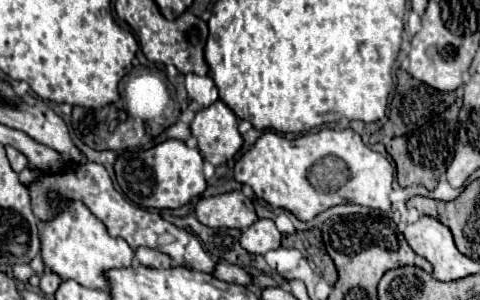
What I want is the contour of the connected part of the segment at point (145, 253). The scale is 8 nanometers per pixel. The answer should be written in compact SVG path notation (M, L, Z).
M137 248L135 258L147 268L169 268L171 266L171 258L153 248Z

